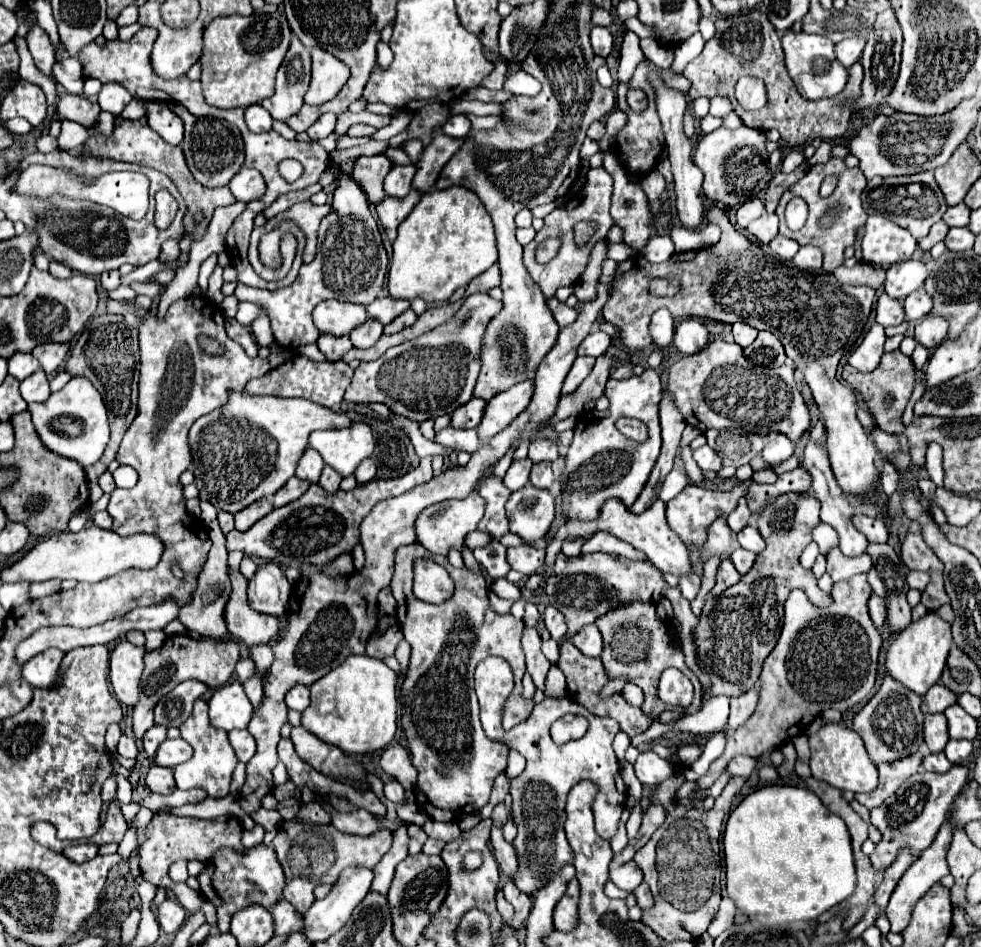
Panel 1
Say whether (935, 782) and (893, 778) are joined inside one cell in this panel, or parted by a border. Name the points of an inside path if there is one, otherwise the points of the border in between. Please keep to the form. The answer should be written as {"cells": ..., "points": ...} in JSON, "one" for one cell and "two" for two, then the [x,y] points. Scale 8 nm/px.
{"cells":"two","points":[[870,810],[882,805],[888,797],[896,793],[902,783],[905,783],[921,769]]}

